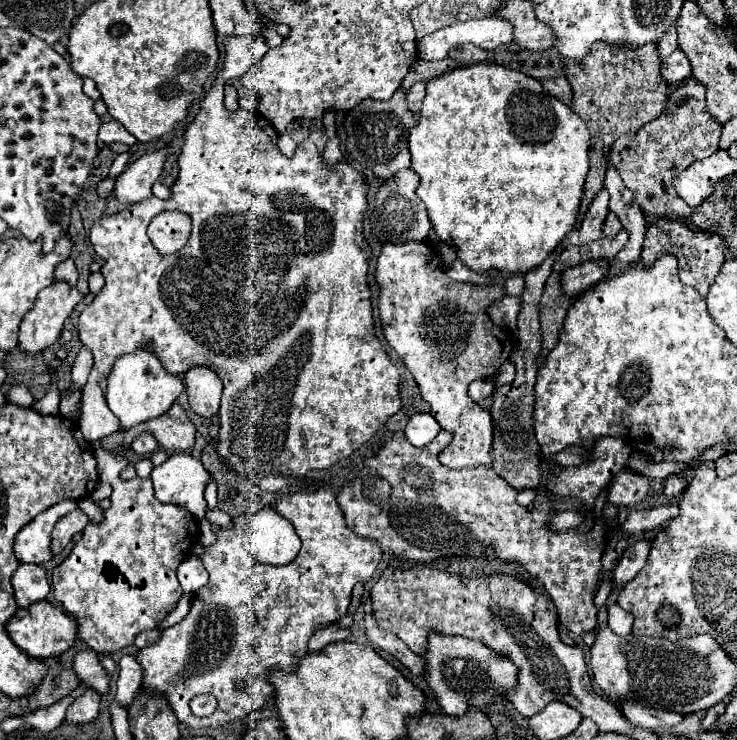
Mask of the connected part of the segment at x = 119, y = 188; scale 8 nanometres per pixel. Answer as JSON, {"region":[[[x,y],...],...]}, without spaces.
{"region":[[[165,146],[157,152],[149,152],[149,154],[141,156],[131,166],[127,166],[125,172],[117,178],[115,196],[121,202],[129,202],[129,204],[135,204],[139,200],[153,196],[151,186],[161,176],[167,156],[169,156],[169,152]]]}

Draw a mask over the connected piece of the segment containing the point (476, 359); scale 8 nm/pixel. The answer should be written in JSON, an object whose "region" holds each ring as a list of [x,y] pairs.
{"region":[[[413,240],[405,244],[383,244],[375,264],[383,336],[417,380],[421,396],[431,404],[431,414],[435,416],[435,420],[441,424],[443,430],[449,430],[453,434],[451,444],[439,454],[439,462],[453,470],[481,464],[489,466],[493,462],[493,418],[487,410],[481,410],[479,404],[473,404],[473,400],[467,396],[467,386],[477,378],[495,376],[499,366],[509,358],[513,350],[511,338],[501,328],[497,328],[485,312],[487,306],[493,304],[493,300],[503,298],[503,276],[497,270],[491,270],[491,276],[495,276],[497,280],[491,286],[455,282],[443,272],[441,258],[437,256],[437,252],[427,242]]]}

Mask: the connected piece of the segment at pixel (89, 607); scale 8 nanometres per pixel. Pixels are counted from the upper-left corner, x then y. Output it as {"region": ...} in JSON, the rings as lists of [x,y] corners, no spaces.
{"region":[[[101,448],[95,450],[95,458],[97,458],[97,468],[99,468],[99,478],[105,480],[105,482],[111,482],[111,486],[113,486],[111,508],[105,510],[105,520],[103,520],[101,524],[89,524],[89,526],[85,528],[83,538],[75,544],[75,548],[73,548],[71,554],[69,554],[69,558],[67,558],[65,562],[61,562],[61,564],[53,570],[51,580],[53,580],[53,596],[55,596],[55,600],[61,602],[63,610],[65,610],[69,616],[75,618],[79,638],[81,638],[89,648],[93,648],[95,652],[99,652],[99,654],[111,654],[111,652],[123,650],[125,646],[131,646],[131,644],[133,644],[133,638],[135,638],[139,632],[157,628],[159,620],[179,602],[183,590],[181,590],[181,586],[179,586],[179,580],[177,580],[177,576],[175,576],[175,570],[177,570],[177,566],[185,560],[185,556],[189,556],[195,540],[199,540],[199,524],[197,524],[197,520],[195,520],[195,516],[193,516],[191,512],[185,512],[185,508],[177,508],[177,504],[161,504],[161,502],[153,496],[153,484],[151,484],[151,480],[141,480],[141,478],[133,478],[133,480],[127,480],[127,482],[121,480],[121,478],[119,478],[119,472],[117,472],[117,466],[127,466],[127,460],[125,460],[125,458],[117,458],[117,456],[113,456],[111,452],[105,452],[105,450],[101,450]]]}

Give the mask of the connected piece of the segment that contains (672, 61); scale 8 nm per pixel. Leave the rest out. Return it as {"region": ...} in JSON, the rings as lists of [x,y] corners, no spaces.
{"region":[[[675,50],[671,56],[667,56],[661,64],[661,76],[667,80],[667,84],[677,84],[683,82],[685,78],[691,76],[691,64],[687,56],[681,50]]]}

